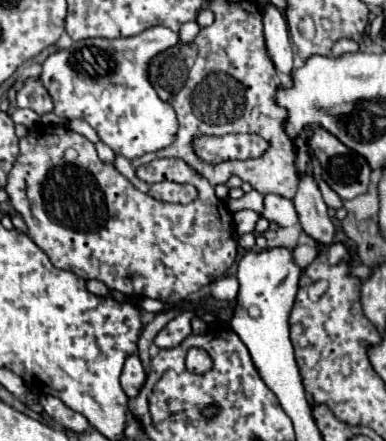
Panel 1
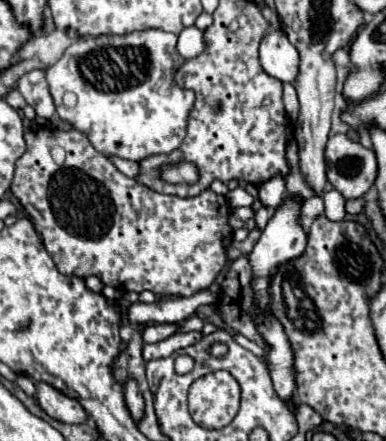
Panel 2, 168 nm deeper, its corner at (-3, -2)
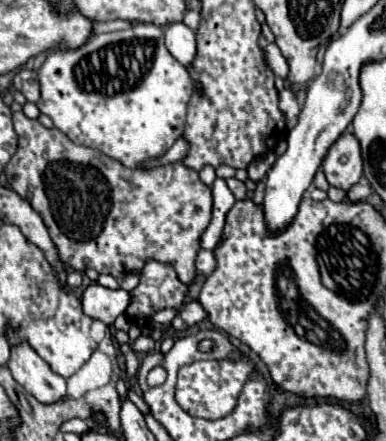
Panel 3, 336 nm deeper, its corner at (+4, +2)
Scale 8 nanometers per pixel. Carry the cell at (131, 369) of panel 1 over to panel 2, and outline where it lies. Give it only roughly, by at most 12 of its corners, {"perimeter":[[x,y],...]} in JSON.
{"perimeter":[[133,379],[125,383],[125,403],[135,423],[145,415],[143,395]]}

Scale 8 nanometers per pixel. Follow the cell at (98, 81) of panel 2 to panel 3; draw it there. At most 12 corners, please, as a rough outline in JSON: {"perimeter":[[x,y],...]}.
{"perimeter":[[156,25],[38,69],[38,109],[124,167],[184,133],[194,83]]}

